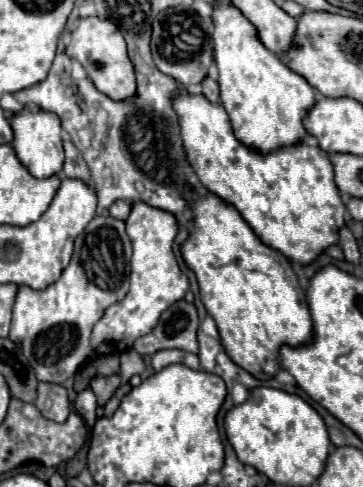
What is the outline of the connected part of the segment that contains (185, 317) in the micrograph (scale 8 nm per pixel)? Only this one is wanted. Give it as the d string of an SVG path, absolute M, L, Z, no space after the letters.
M180 300L172 304L168 310L164 310L156 328L150 334L140 336L132 348L138 354L150 356L164 348L180 348L196 354L198 352L196 330L198 330L196 306L186 300Z

